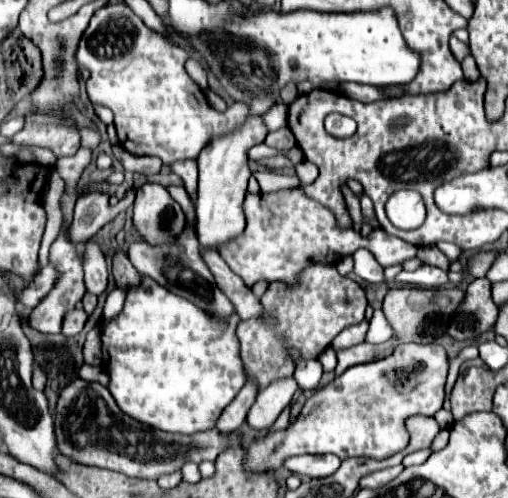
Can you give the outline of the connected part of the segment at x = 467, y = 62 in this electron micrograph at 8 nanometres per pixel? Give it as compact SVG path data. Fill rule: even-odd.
M471 53L462 61L461 66L465 79L476 81L480 77L480 72Z

